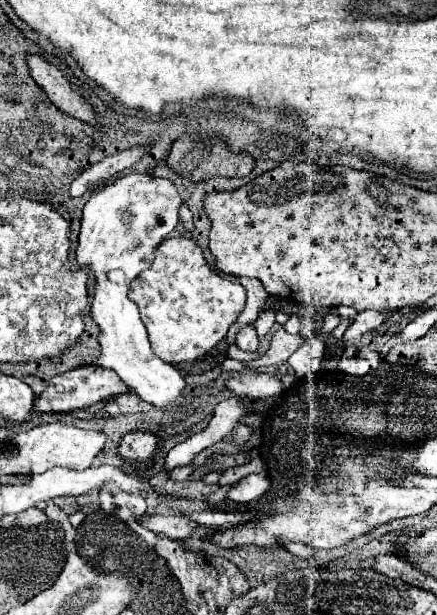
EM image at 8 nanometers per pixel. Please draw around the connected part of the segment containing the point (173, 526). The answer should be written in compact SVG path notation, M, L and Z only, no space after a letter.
M145 515L143 519L139 519L139 525L153 531L155 535L165 535L175 541L187 539L197 529L197 523L189 521L185 515Z

